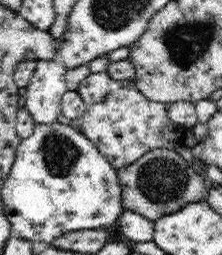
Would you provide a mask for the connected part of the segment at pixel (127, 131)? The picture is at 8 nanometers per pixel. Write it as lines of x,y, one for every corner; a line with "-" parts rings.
107,70
91,72
79,83
76,92
85,102
86,110
75,121
84,136
93,142
99,154
115,171
135,164
154,150
173,152
179,145
184,145
185,126
171,121
167,114
168,104
149,100
149,97
137,88
136,81
132,78
115,80
109,76

